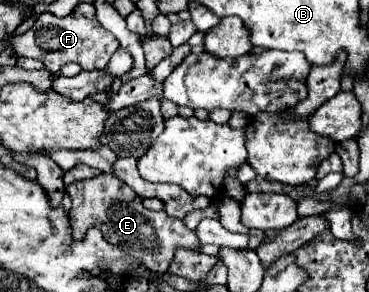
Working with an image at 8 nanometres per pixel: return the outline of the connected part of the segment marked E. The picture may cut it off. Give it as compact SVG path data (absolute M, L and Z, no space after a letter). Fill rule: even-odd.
M100 174L90 180L72 182L68 186L68 196L72 198L70 226L74 240L82 240L88 228L100 228L110 244L122 248L128 256L136 258L142 266L158 274L168 272L178 248L200 252L198 236L192 234L182 220L170 218L164 210L146 210L142 206L142 198L136 196L136 192L130 196L130 188L120 184L120 180L116 180L112 174Z

